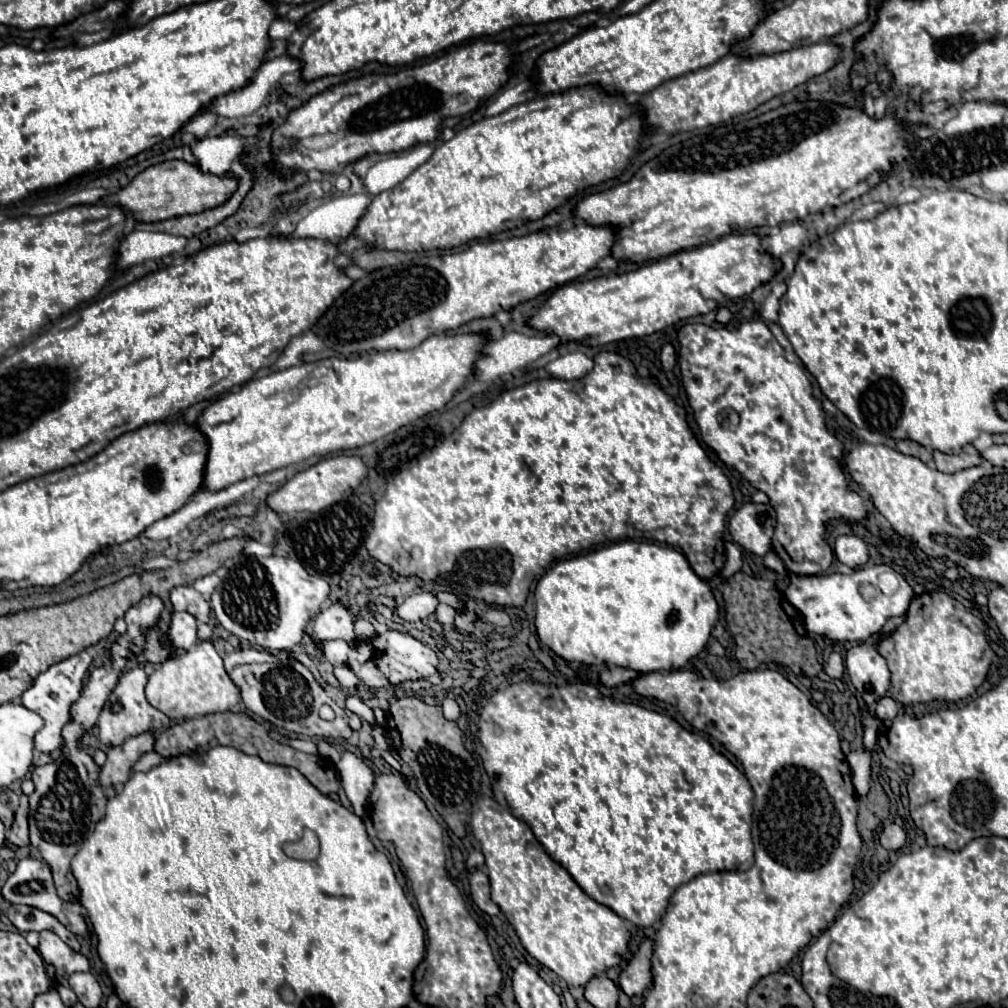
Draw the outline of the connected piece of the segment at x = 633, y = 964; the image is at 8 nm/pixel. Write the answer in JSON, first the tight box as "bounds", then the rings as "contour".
{"bounds":[619,939,653,997],"contour":[[[645,939],[639,945],[639,951],[631,957],[631,961],[627,963],[627,967],[621,971],[619,975],[619,987],[625,995],[629,997],[639,997],[651,983],[651,949],[653,949],[653,941]]]}

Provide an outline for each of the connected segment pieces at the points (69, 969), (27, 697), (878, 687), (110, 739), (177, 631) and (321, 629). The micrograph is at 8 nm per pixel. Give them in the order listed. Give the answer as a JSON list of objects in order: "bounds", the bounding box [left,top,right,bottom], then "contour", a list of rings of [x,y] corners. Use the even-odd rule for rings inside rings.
[{"bounds":[37,931,89,979],"contour":[[[41,931],[39,935],[41,939],[37,951],[45,963],[51,963],[57,969],[59,979],[69,977],[75,971],[89,971],[87,957],[65,945],[53,931]]]},{"bounds":[21,651,91,753],"contour":[[[81,651],[81,653],[77,653],[77,655],[69,657],[69,659],[63,659],[63,661],[55,663],[53,667],[49,667],[49,669],[47,669],[45,673],[41,673],[41,675],[35,679],[35,683],[21,695],[21,703],[23,703],[27,709],[39,713],[41,719],[45,721],[45,727],[43,727],[41,731],[37,731],[37,735],[35,735],[35,749],[37,749],[37,751],[41,751],[41,753],[51,753],[51,751],[55,751],[55,749],[61,747],[61,743],[63,743],[63,739],[61,739],[61,729],[63,729],[63,725],[69,721],[69,707],[71,707],[71,703],[77,701],[79,695],[81,695],[83,677],[85,677],[89,665],[91,665],[89,653]]]},{"bounds":[845,615,905,705],"contour":[[[905,615],[891,617],[891,621],[887,621],[885,627],[877,635],[871,635],[867,641],[863,641],[847,651],[845,667],[851,677],[851,683],[863,697],[865,705],[875,705],[881,697],[887,695],[889,669],[887,669],[885,659],[877,653],[875,645],[881,635],[895,631],[903,621],[905,621]]]},{"bounds":[97,667,169,747],"contour":[[[141,667],[129,669],[119,677],[119,683],[111,691],[109,701],[105,703],[105,707],[99,715],[99,721],[97,721],[99,739],[101,739],[103,745],[115,747],[115,745],[121,745],[125,737],[139,735],[143,731],[159,731],[161,733],[161,731],[167,729],[169,719],[161,711],[157,711],[153,705],[149,705],[147,699],[145,699],[145,693],[143,693],[145,683],[147,683],[147,675]]]},{"bounds":[165,611,197,651],"contour":[[[173,611],[173,617],[171,617],[171,623],[169,623],[169,629],[167,629],[165,637],[167,637],[167,643],[169,643],[173,649],[183,649],[183,651],[187,651],[187,649],[193,647],[195,641],[197,641],[195,617],[189,615],[189,613]]]},{"bounds":[311,603,355,653],"contour":[[[335,603],[335,607],[321,611],[313,621],[311,639],[319,653],[323,653],[323,645],[333,639],[345,639],[351,641],[351,645],[355,645],[351,613],[339,603]]]}]

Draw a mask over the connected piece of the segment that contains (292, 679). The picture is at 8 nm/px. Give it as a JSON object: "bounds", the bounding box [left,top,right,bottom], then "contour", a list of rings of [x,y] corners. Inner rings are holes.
{"bounds":[231,657,351,739],"contour":[[[273,657],[271,663],[249,663],[249,665],[239,665],[231,673],[231,679],[237,683],[241,691],[241,699],[245,707],[255,713],[257,717],[269,721],[271,725],[283,729],[285,733],[297,733],[305,737],[323,737],[323,739],[349,739],[351,737],[351,727],[347,725],[347,713],[341,709],[335,701],[327,697],[323,687],[313,679],[311,671],[301,665],[295,659],[277,659]],[[321,705],[331,705],[335,711],[335,721],[323,721],[319,717],[319,707]]]}

